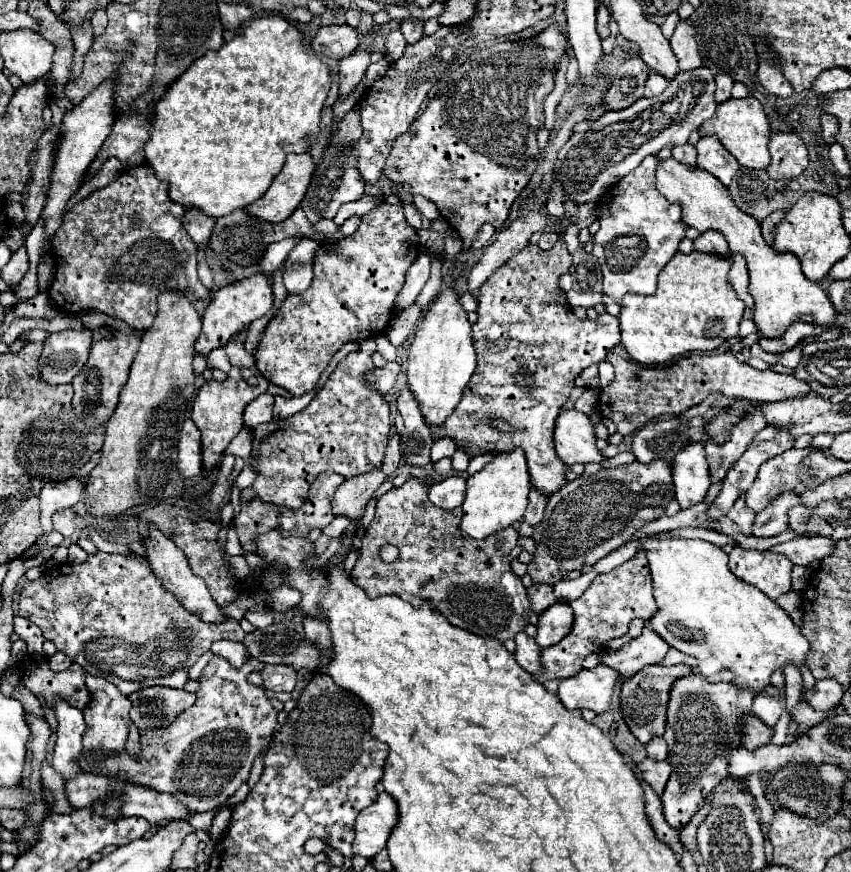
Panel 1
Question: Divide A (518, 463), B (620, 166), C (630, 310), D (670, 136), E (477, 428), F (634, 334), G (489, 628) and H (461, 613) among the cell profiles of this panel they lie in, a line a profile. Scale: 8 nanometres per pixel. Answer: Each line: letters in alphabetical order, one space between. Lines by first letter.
A
B D
C F
E
G H

